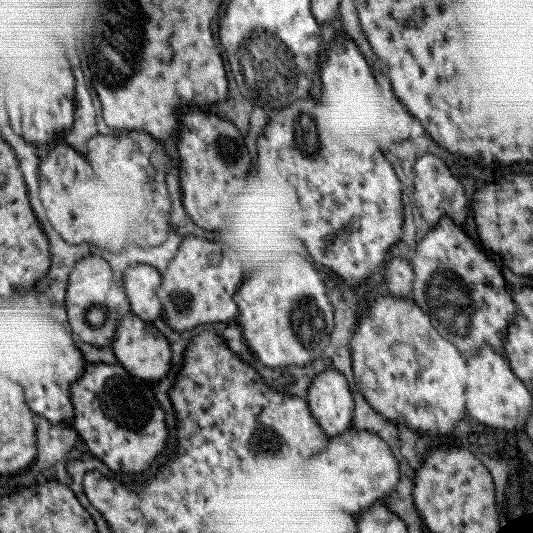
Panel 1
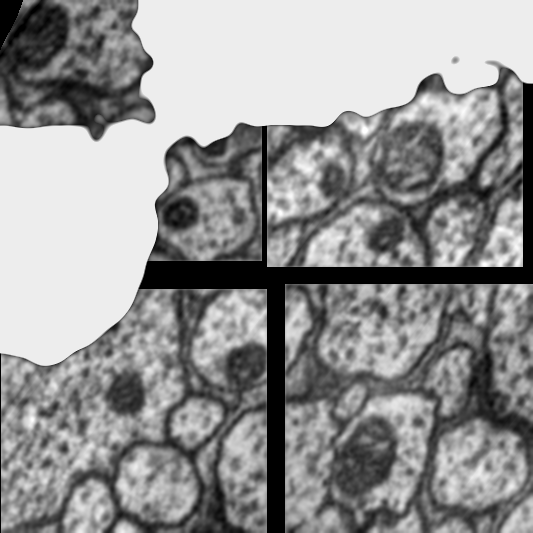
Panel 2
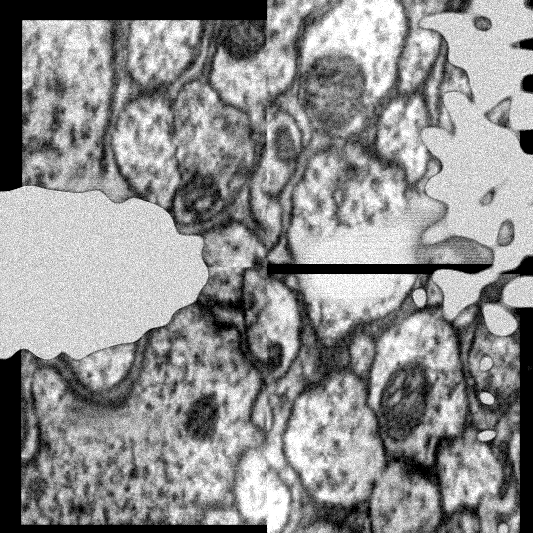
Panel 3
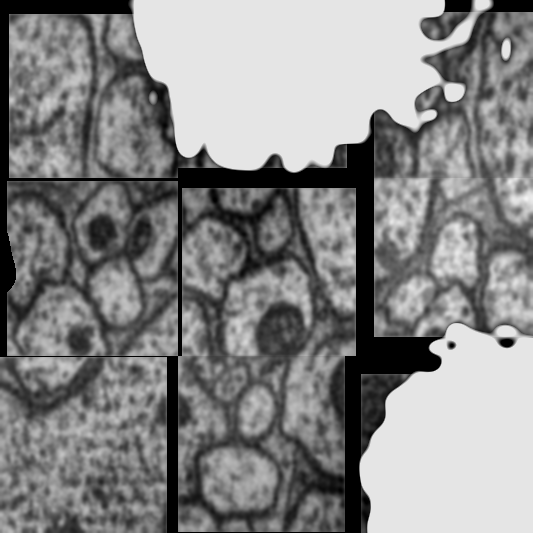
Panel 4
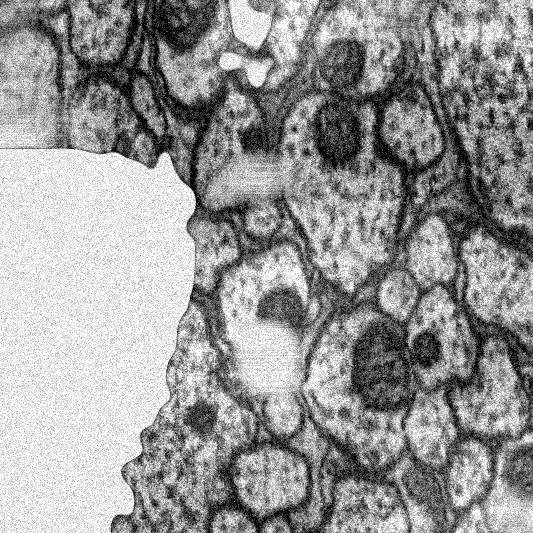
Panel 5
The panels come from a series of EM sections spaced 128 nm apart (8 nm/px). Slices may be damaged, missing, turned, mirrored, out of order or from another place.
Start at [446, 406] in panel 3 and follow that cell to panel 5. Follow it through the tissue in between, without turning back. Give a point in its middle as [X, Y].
[445, 349]

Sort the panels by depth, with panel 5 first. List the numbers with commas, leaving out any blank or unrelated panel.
5, 4, 1, 2, 3

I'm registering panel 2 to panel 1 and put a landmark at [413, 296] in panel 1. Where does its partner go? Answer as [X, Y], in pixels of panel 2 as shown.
[350, 417]

